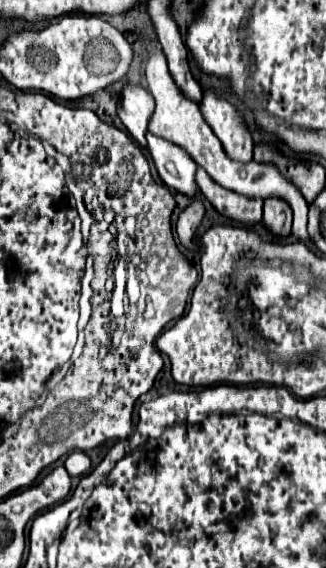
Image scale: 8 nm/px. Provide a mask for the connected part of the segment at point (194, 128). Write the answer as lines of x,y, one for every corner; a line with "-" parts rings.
143,28
143,46
147,52
147,64
145,64
145,78
147,78
147,86
149,92
155,98
155,112
149,118
149,130
155,136
163,136
169,138
171,142
175,142
177,146
185,146
185,150
191,154
191,158
203,166
207,170
207,174
211,174
211,178
229,188
235,190
239,194
251,194
257,198
267,198
267,196
279,196
283,200
289,202
289,206
293,208
293,234
299,240
307,238
307,202
301,194
301,190
281,174
281,170
271,164
271,162
233,162
231,158
227,158
219,138
213,134
213,130
209,128
209,124
203,120
203,116
199,114
199,106
197,102
189,100
183,90
177,86
177,82
173,80
169,66
167,66
167,58
161,50
161,44
157,42
153,30

